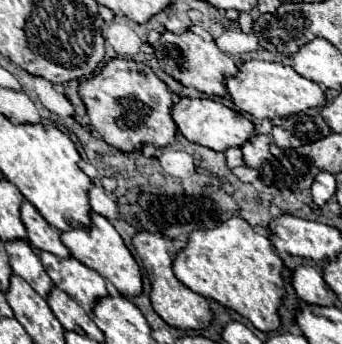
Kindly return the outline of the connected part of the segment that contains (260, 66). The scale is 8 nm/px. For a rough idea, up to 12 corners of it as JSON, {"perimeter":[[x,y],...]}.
{"perimeter":[[243,62],[227,80],[235,106],[287,118],[325,104],[291,66]]}

